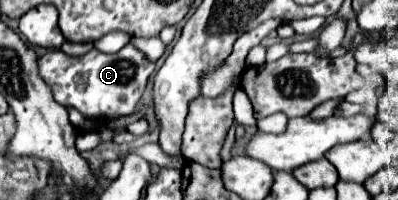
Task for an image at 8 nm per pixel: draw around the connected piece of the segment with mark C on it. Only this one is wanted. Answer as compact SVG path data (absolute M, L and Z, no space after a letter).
M126 44L116 54L104 54L92 48L84 56L68 56L62 50L50 50L38 60L38 68L44 82L52 88L56 102L62 106L74 106L86 118L110 118L136 112L148 76L156 66L132 44Z

